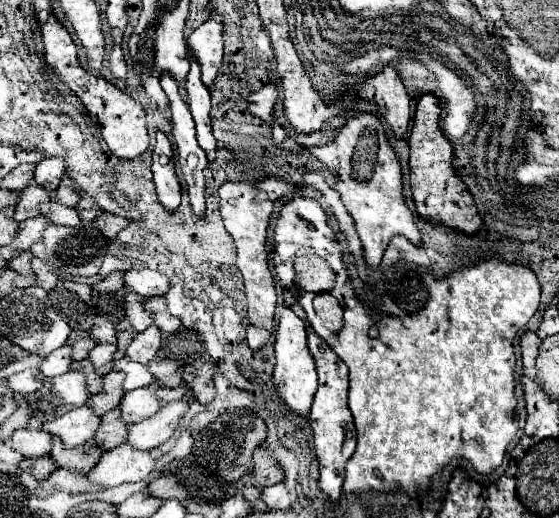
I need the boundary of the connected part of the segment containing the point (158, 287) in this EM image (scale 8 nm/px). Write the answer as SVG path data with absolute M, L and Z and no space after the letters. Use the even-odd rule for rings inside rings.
M142 269L142 271L128 271L124 273L124 285L126 289L142 295L142 297L156 297L156 295L164 295L170 287L168 277L150 271L150 269Z

